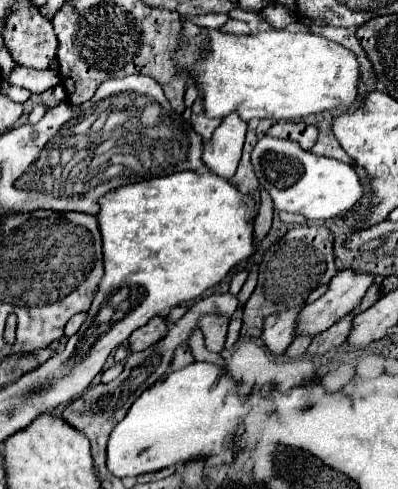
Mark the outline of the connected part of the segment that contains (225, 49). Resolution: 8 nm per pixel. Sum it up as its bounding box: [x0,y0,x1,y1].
[175,21,359,122]

